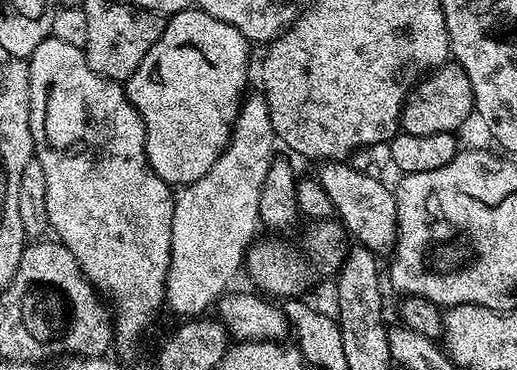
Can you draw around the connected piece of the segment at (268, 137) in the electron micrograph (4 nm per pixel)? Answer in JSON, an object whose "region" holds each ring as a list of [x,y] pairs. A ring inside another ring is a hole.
{"region":[[[263,94],[245,95],[232,137],[228,139],[223,154],[198,178],[198,182],[185,184],[175,193],[174,214],[172,215],[172,250],[170,270],[166,280],[164,298],[167,311],[177,312],[180,318],[200,318],[208,307],[215,305],[220,297],[229,291],[232,279],[241,275],[246,264],[248,249],[257,239],[256,228],[261,227],[258,214],[258,198],[262,198],[262,182],[266,182],[266,170],[277,157],[278,141],[276,131],[270,122],[268,103]]]}

